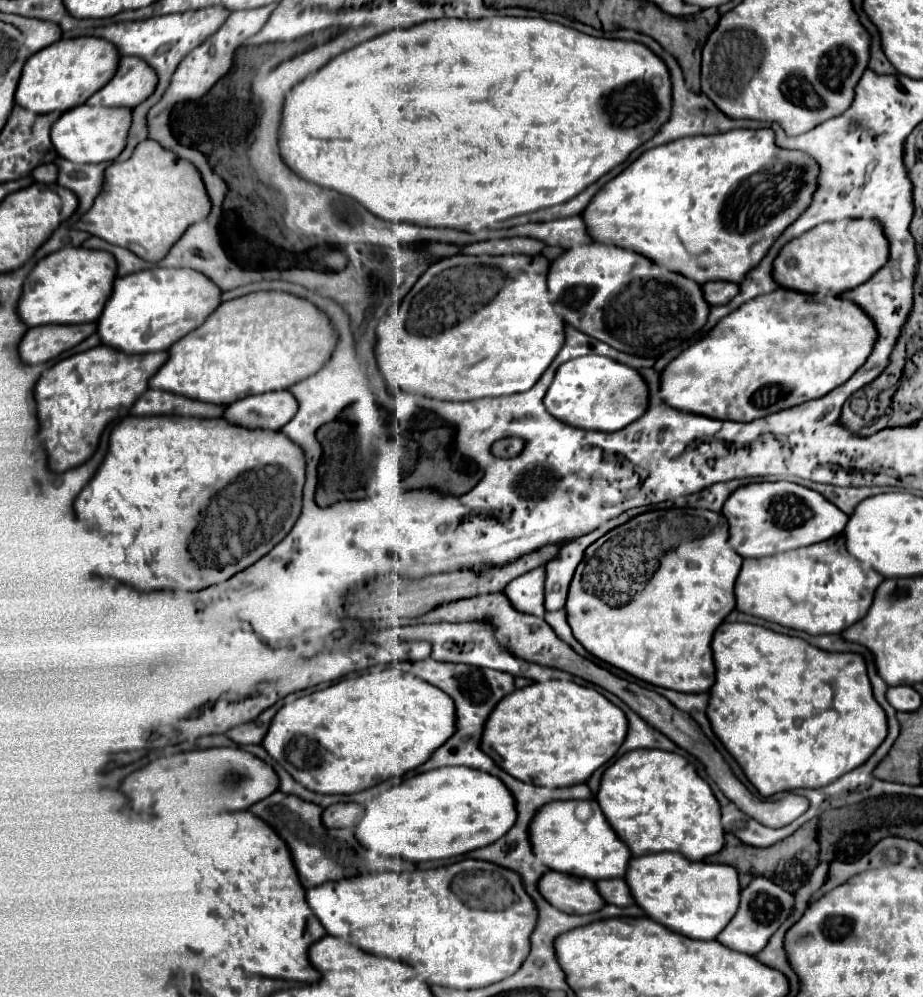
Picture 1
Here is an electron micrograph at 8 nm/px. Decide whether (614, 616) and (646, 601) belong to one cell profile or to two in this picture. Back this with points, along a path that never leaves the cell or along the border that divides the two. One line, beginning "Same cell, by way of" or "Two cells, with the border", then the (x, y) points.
Same cell, by way of (630, 612)

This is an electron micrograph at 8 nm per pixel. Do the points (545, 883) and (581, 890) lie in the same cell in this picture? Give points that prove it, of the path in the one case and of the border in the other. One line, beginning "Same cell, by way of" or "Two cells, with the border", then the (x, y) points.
Same cell, by way of (561, 888)

